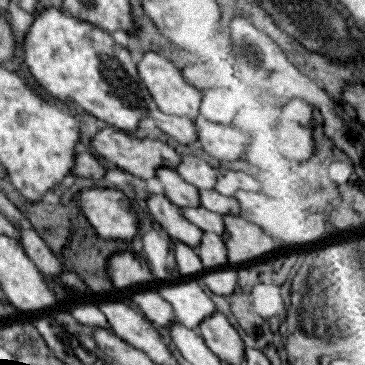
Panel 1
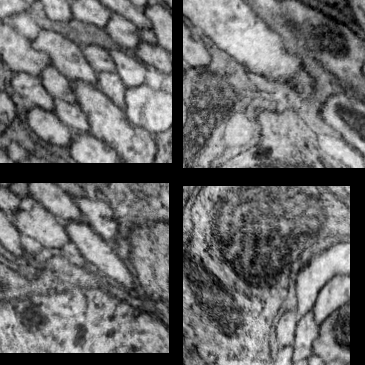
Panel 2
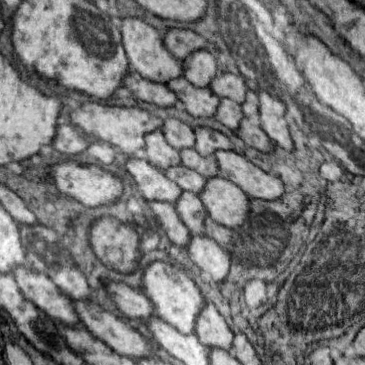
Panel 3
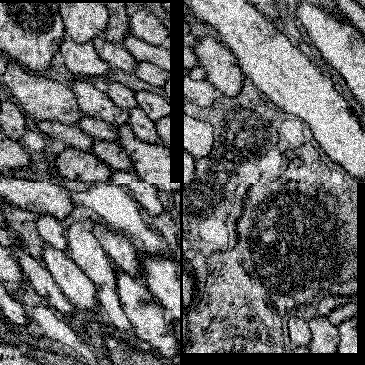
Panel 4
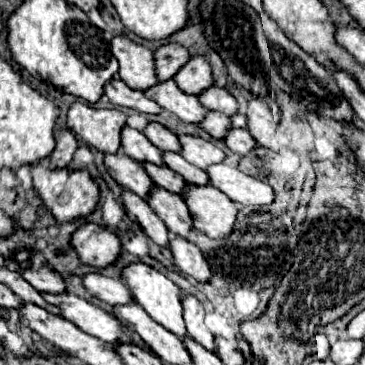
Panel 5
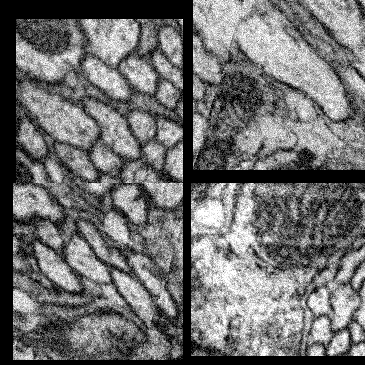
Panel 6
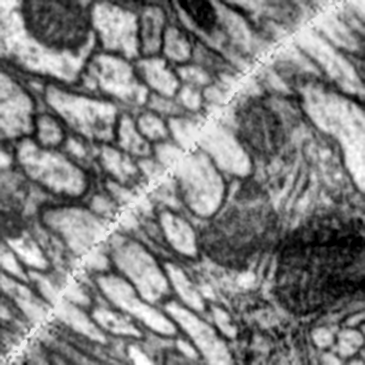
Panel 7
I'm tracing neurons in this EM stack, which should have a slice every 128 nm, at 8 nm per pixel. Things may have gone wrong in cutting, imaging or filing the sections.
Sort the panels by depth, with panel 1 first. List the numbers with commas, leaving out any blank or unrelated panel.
1, 3, 5, 7, 4, 6, 2

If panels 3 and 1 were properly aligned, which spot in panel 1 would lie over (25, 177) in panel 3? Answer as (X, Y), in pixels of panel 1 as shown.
(36, 200)

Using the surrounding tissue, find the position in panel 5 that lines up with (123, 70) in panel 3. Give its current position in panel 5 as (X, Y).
(122, 89)

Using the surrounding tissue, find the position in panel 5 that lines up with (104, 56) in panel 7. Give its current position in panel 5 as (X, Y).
(111, 73)

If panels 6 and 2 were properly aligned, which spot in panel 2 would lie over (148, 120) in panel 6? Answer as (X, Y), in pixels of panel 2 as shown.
(115, 63)

